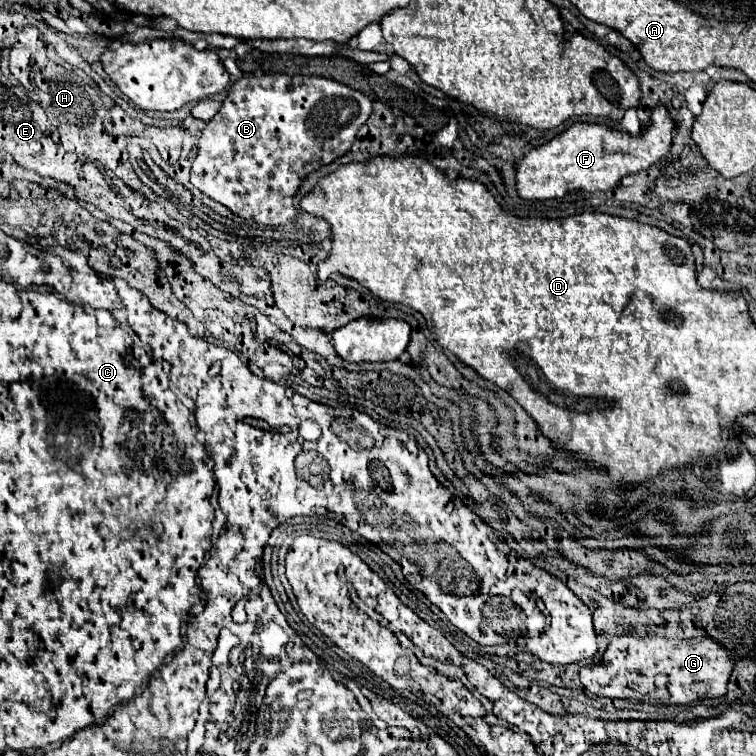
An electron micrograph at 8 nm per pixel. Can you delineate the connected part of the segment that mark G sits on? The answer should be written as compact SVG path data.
M613 637L603 653L603 663L581 669L581 683L599 697L627 699L627 693L641 693L647 697L655 691L655 677L665 673L669 677L667 691L671 705L691 705L691 701L707 697L723 697L727 681L735 667L735 655L711 637L701 639L663 639L663 637Z

